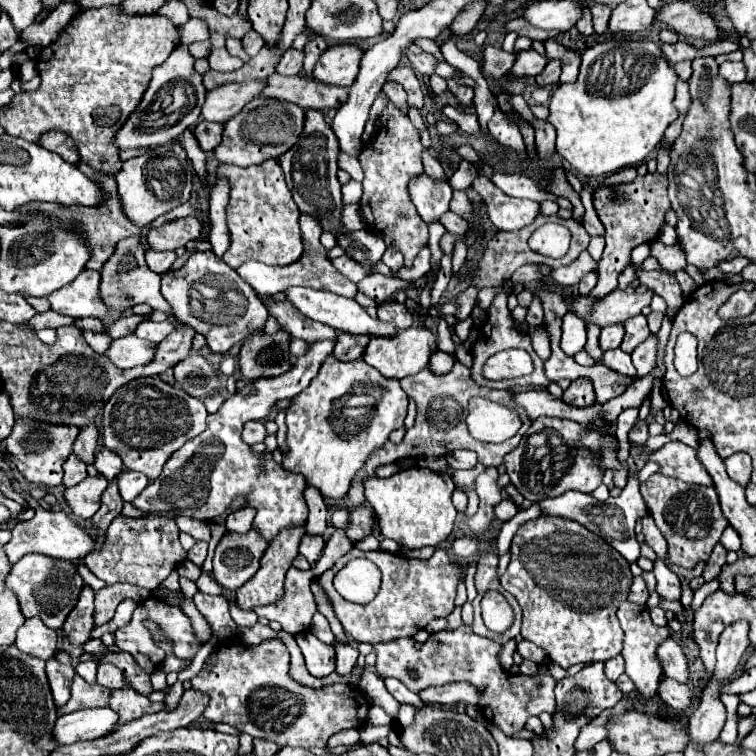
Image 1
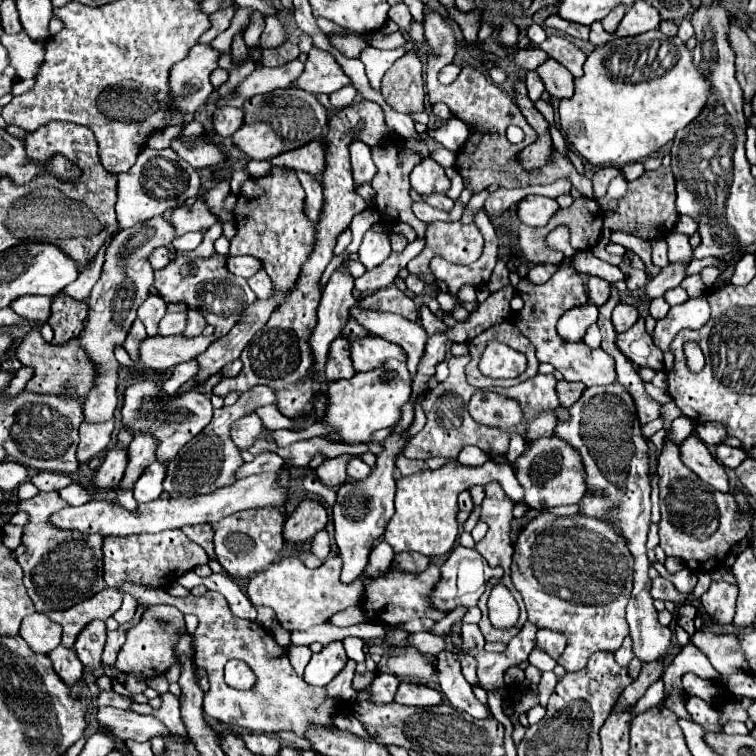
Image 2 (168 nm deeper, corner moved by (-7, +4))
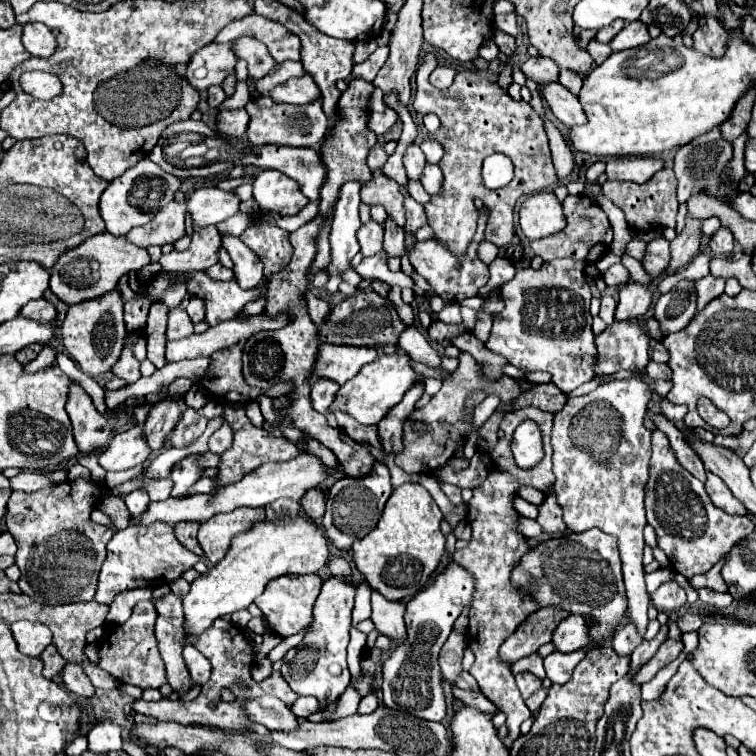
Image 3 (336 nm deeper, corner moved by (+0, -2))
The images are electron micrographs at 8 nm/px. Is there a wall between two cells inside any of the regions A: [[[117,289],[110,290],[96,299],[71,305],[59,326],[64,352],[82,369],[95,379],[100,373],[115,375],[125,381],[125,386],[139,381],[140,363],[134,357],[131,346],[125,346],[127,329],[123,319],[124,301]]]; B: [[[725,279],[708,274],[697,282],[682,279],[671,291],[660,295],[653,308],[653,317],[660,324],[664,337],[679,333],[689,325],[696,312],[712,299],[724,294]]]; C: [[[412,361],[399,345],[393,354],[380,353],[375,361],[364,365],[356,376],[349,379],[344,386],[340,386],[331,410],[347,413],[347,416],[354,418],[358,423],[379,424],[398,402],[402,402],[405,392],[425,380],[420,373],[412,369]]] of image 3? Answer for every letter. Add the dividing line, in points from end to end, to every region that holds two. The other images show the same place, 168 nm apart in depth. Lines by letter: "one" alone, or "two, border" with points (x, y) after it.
A: two, border (125, 346), (121, 350), (119, 358), (111, 366), (110, 374)
B: two, border (697, 282), (695, 284), (697, 311)
C: one

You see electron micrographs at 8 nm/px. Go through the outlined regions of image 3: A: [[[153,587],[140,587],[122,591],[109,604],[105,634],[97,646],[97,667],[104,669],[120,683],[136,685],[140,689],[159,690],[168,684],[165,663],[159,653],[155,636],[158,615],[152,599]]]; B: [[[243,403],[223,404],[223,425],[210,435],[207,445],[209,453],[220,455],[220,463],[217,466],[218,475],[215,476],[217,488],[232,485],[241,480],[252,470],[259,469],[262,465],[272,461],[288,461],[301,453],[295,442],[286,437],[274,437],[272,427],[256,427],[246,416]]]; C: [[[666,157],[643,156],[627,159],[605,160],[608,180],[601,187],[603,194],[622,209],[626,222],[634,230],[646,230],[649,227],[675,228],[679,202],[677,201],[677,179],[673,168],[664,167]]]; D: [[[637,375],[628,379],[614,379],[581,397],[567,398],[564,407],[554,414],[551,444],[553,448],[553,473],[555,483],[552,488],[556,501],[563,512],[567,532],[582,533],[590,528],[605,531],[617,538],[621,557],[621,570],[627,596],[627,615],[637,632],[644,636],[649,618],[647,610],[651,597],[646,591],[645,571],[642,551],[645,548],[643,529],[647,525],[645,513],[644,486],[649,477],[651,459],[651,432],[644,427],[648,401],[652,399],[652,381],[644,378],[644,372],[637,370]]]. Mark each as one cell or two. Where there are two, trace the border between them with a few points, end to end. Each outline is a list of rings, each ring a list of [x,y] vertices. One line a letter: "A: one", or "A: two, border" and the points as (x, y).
A: two, border (150, 600), (140, 600), (123, 622), (106, 627)
B: two, border (226, 421), (232, 430), (233, 437), (231, 444), (220, 455)
C: two, border (664, 167), (643, 183), (608, 180)
D: one

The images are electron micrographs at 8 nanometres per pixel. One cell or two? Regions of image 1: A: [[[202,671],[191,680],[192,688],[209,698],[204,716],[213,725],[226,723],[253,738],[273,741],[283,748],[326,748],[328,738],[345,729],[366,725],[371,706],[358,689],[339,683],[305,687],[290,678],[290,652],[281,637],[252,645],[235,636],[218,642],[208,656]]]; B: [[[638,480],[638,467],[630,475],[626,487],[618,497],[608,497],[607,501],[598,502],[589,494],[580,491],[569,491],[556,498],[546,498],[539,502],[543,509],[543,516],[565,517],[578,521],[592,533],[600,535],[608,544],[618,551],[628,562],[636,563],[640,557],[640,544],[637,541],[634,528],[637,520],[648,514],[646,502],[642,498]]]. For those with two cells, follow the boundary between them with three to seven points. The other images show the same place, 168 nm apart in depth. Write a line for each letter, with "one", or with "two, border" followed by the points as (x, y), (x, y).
A: one
B: one

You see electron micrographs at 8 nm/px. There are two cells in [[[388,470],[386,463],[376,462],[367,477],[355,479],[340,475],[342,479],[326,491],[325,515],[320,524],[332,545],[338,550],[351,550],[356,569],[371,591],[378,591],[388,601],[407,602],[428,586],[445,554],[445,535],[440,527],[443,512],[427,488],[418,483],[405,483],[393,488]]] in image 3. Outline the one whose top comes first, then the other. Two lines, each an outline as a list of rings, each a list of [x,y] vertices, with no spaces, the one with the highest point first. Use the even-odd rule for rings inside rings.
[[[376,462],[375,467],[361,479],[340,475],[332,489],[326,491],[327,501],[325,505],[325,515],[320,519],[320,524],[327,533],[328,540],[338,550],[351,550],[352,544],[357,539],[371,533],[376,527],[382,510],[386,506],[386,501],[390,498],[393,485],[390,483],[390,471],[386,463]]]
[[[405,483],[393,488],[376,527],[371,533],[357,539],[351,548],[356,569],[360,571],[362,580],[368,583],[370,590],[378,591],[388,601],[407,602],[426,588],[445,554],[445,535],[440,527],[442,519],[443,512],[427,488],[418,483]]]

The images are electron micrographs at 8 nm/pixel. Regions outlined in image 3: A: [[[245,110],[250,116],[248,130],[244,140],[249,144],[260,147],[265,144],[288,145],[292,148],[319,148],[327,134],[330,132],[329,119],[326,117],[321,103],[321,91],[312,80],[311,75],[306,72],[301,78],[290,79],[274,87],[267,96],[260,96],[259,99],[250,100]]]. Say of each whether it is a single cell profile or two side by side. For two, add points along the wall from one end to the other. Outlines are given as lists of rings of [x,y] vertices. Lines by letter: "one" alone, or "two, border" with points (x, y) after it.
A: two, border (267, 96), (276, 102), (290, 104), (305, 104), (312, 100), (320, 100)

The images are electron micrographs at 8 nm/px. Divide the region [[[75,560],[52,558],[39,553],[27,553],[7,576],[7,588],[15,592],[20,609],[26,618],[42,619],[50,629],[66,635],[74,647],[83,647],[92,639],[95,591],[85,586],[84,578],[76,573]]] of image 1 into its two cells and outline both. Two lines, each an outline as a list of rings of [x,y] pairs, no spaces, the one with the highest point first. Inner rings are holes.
[[[27,553],[13,564],[7,576],[7,588],[17,595],[24,617],[37,617],[50,629],[60,631],[85,586],[84,578],[76,573],[77,566],[75,560],[52,558],[39,553]]]
[[[88,586],[84,589],[73,607],[65,623],[62,624],[60,633],[66,635],[74,647],[83,647],[92,639],[92,629],[95,627],[93,618],[95,591]]]

